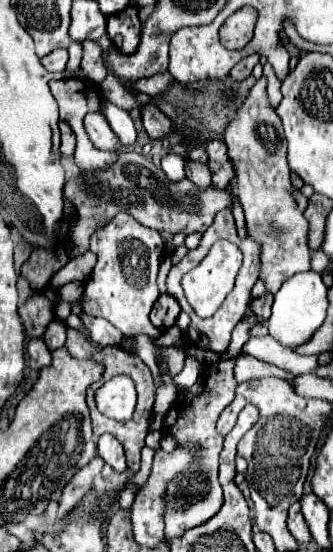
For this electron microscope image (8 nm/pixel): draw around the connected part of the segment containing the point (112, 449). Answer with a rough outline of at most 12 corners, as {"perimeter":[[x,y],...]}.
{"perimeter":[[110,434],[98,440],[98,456],[116,472],[126,470],[120,442]]}

